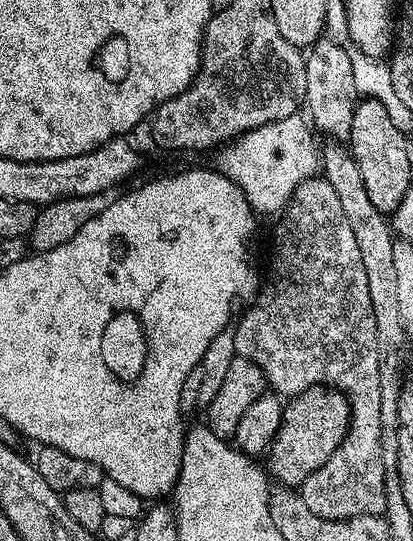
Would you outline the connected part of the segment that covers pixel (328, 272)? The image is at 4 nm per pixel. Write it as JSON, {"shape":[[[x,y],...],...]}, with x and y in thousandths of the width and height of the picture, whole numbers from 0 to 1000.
{"shape":[[[780,323],[741,331],[719,346],[712,360],[700,368],[697,379],[688,384],[685,394],[676,396],[671,409],[678,410],[668,416],[668,470],[659,475],[659,499],[649,505],[649,521],[642,527],[637,521],[627,529],[615,555],[608,558],[613,564],[603,567],[591,588],[581,595],[574,591],[567,601],[564,623],[571,658],[593,660],[596,665],[615,669],[637,686],[642,706],[656,717],[661,712],[671,719],[661,721],[690,736],[705,738],[717,728],[741,723],[763,712],[799,712],[806,719],[821,719],[823,725],[843,732],[843,749],[852,754],[852,773],[843,784],[838,811],[828,811],[818,834],[809,834],[809,841],[799,841],[799,848],[789,848],[789,856],[780,856],[780,863],[770,863],[770,871],[753,874],[724,896],[722,909],[729,922],[741,930],[741,937],[751,937],[751,945],[760,945],[760,952],[780,952],[780,959],[826,963],[828,959],[847,959],[867,952],[906,952],[908,956],[918,956],[939,933],[935,930],[935,900],[930,898],[930,858],[925,856],[920,636],[915,634],[915,604],[906,597],[906,566],[896,560],[896,523],[886,516],[886,494],[877,494],[877,464],[867,464],[867,449],[857,442],[857,427],[847,427],[847,412],[838,412],[838,396],[828,392],[828,381],[818,360],[809,355],[809,346],[799,346],[799,338]]]}

